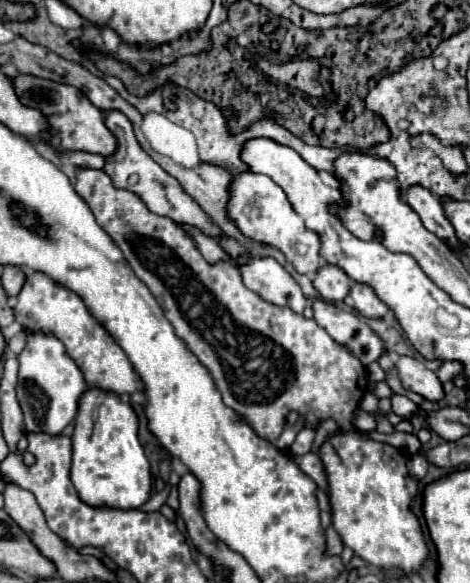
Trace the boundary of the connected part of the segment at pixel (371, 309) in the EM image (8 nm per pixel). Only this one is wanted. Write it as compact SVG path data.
M356 283L352 289L350 289L350 297L354 299L356 303L356 311L362 315L362 317L368 317L368 319L382 319L388 311L386 303L382 303L376 293L372 291L372 287L364 287L362 283Z

